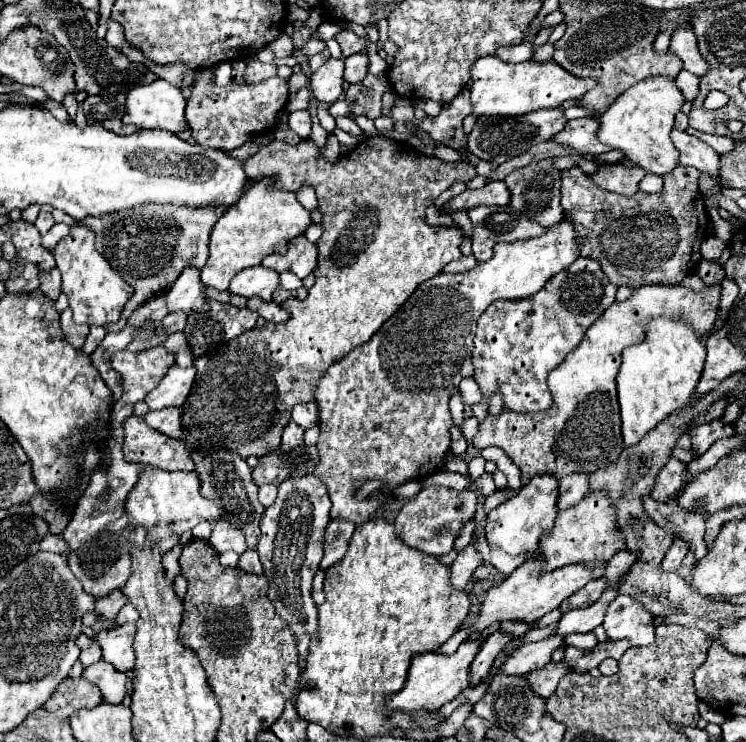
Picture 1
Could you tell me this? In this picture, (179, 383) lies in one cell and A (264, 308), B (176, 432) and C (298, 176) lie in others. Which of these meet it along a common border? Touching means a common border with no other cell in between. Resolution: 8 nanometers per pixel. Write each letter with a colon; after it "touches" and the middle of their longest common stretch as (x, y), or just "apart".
A: apart
B: touches (165, 408)
C: touches (192, 385)

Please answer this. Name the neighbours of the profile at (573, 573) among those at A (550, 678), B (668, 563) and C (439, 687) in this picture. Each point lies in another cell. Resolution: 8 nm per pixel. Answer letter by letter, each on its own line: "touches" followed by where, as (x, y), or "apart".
A: apart
B: apart
C: touches (456, 649)

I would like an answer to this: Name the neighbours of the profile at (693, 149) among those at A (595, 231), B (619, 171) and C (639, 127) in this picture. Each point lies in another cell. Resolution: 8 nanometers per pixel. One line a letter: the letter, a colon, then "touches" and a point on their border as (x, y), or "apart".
A: touches (690, 166)
B: apart
C: touches (674, 145)

